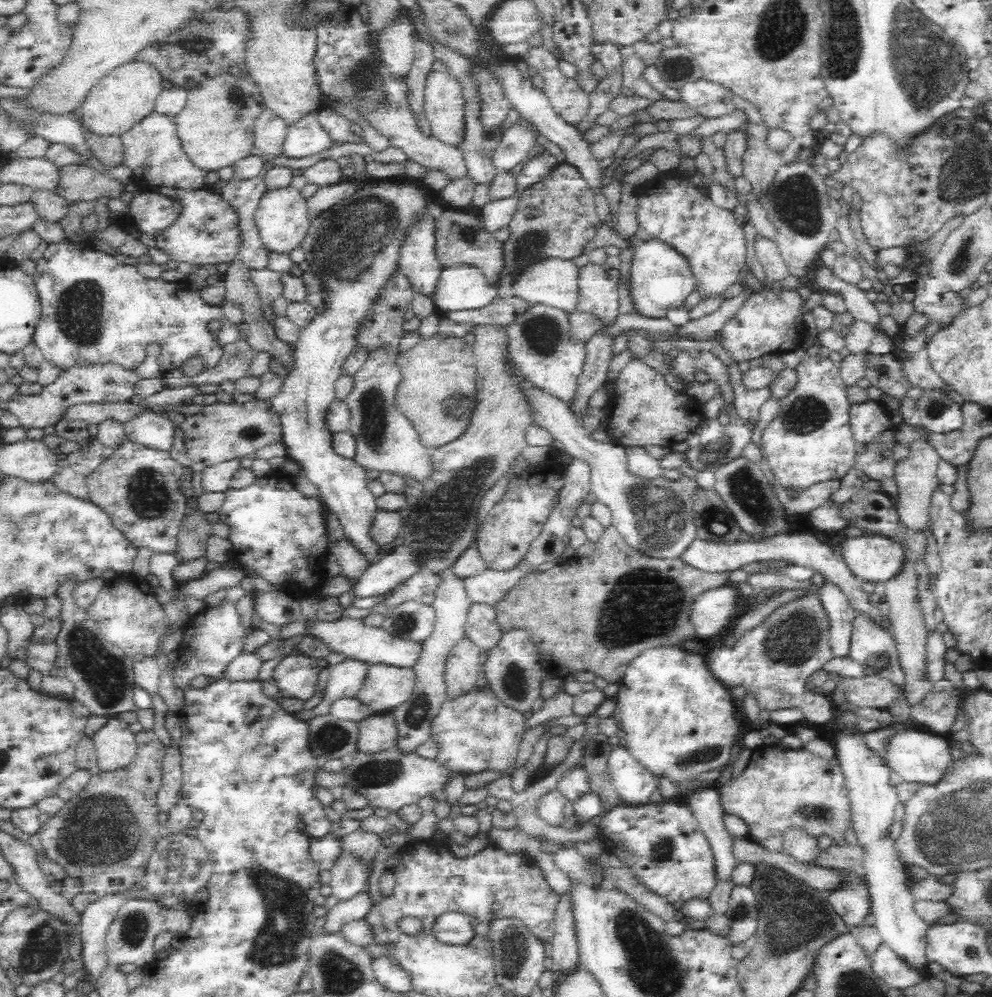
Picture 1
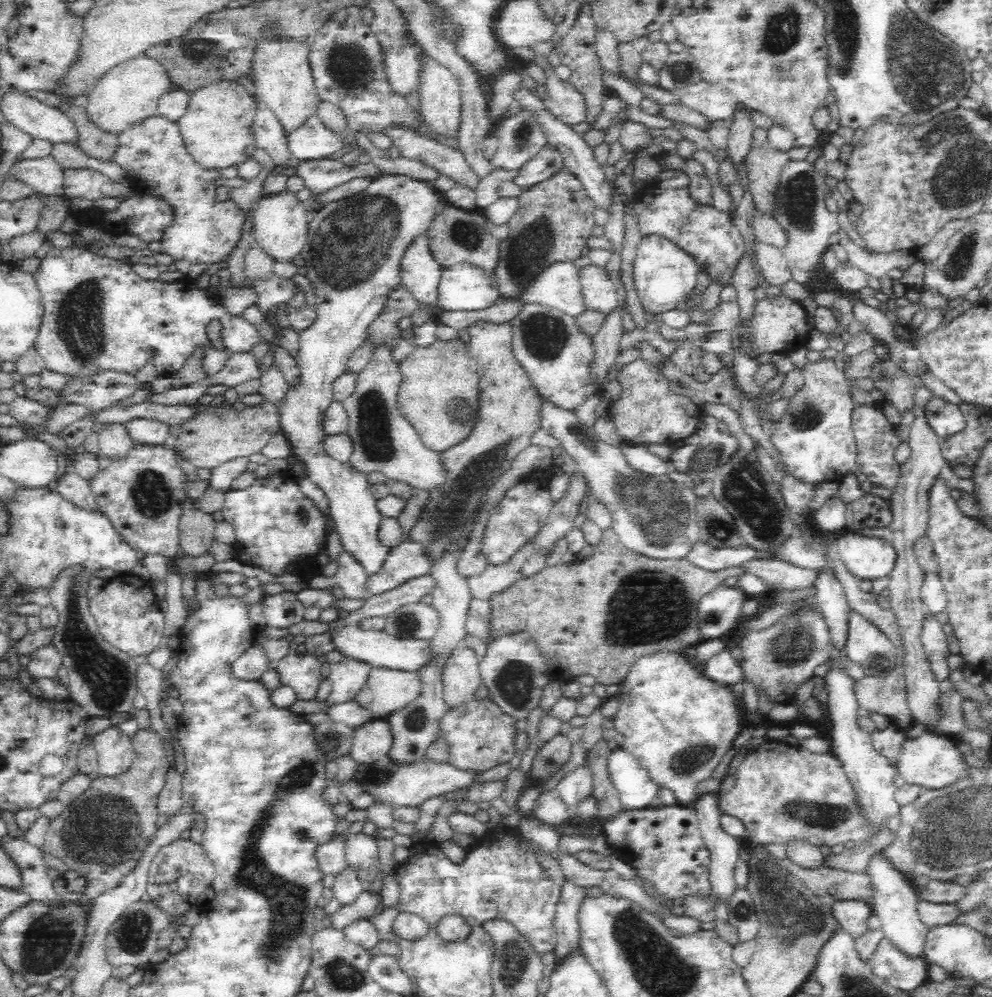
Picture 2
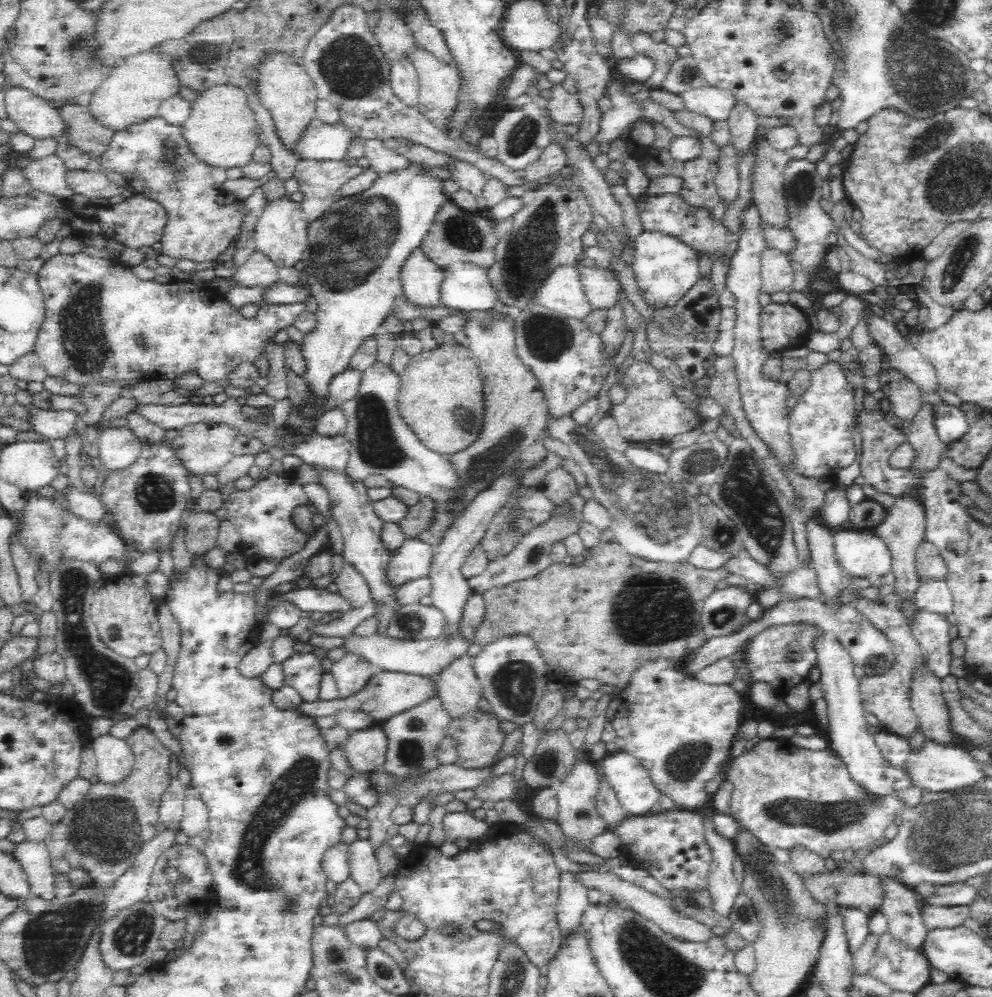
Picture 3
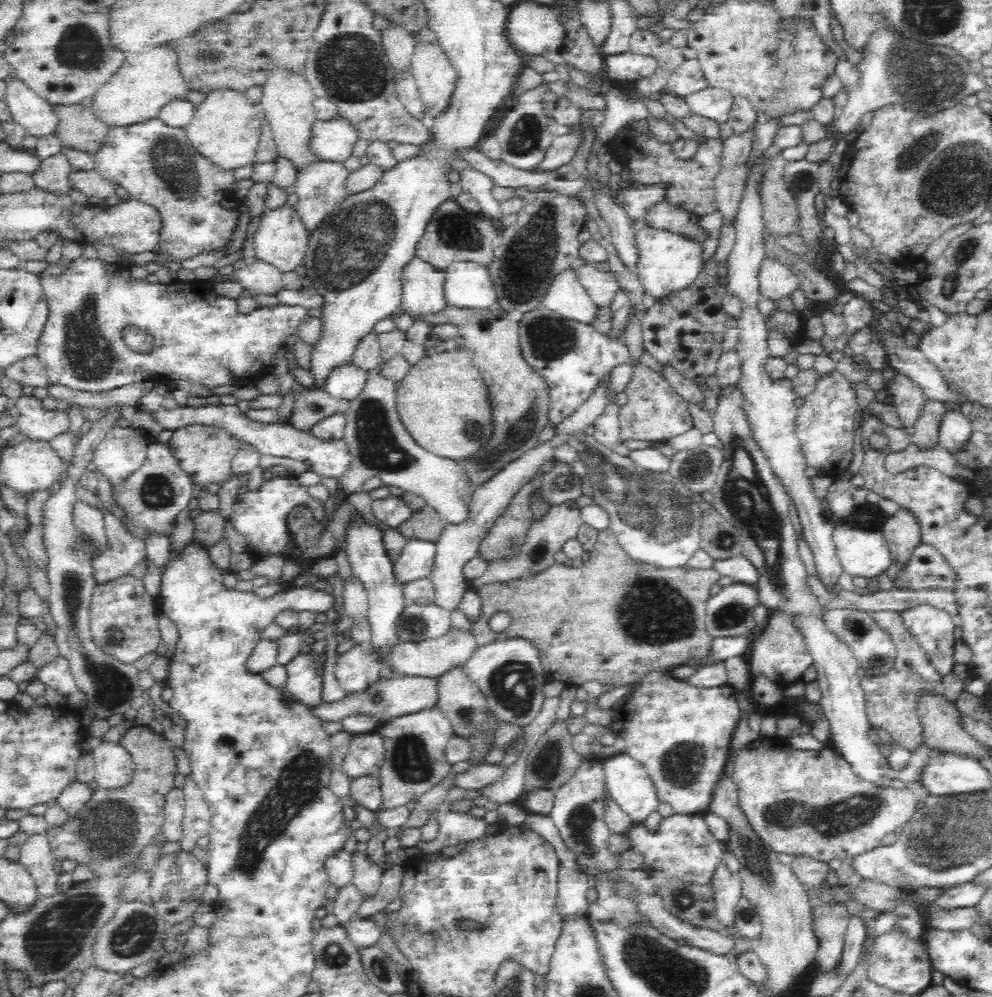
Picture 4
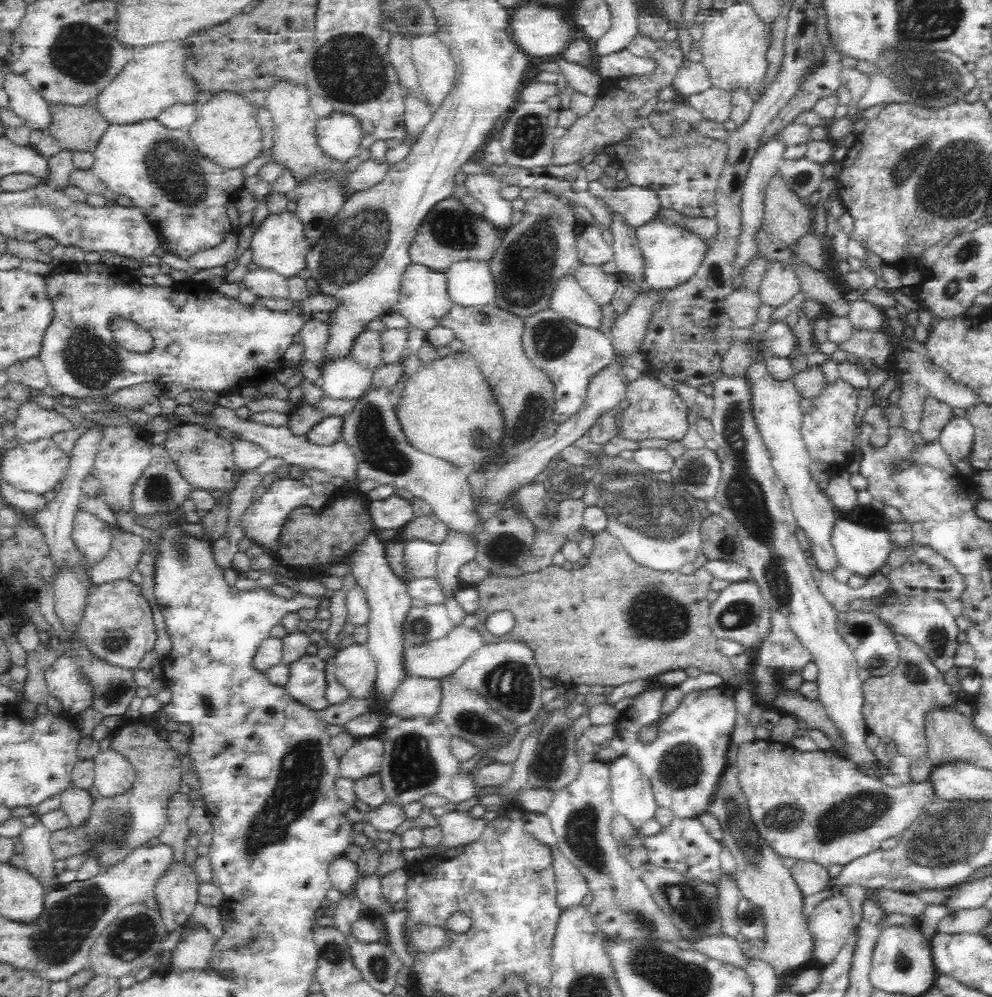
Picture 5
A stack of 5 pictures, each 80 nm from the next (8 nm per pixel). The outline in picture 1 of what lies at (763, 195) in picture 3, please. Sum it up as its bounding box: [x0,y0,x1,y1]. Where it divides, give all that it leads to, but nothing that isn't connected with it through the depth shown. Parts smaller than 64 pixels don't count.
[742,122,782,196]

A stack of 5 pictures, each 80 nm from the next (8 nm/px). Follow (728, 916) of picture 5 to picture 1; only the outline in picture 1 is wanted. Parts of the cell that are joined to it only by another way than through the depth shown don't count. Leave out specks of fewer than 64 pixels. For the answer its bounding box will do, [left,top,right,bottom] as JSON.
[686,786,738,880]

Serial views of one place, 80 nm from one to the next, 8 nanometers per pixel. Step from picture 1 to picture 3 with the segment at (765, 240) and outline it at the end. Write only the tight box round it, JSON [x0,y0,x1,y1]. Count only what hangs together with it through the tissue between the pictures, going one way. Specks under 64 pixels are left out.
[760,247,793,294]

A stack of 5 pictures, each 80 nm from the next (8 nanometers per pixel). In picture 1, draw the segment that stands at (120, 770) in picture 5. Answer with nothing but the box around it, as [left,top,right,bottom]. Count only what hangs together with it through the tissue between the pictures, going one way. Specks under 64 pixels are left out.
[89,717,137,771]

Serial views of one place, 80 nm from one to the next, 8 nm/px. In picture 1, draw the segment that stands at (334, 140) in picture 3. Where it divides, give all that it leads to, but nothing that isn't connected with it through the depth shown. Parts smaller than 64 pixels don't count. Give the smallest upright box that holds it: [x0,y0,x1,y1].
[281,113,332,158]

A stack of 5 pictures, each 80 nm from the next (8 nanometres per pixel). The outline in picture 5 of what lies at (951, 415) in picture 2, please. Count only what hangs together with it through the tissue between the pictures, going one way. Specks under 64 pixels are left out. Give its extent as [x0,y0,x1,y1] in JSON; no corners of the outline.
[939,416,974,462]

